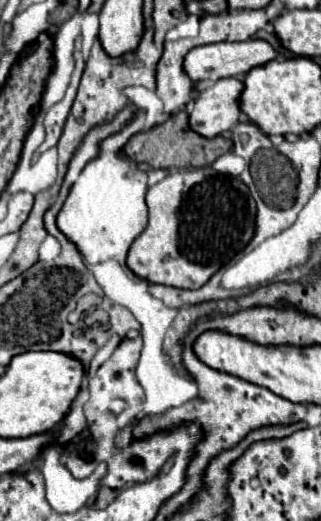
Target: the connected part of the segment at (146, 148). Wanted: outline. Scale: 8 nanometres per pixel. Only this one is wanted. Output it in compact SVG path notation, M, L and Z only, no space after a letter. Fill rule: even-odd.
M173 114L167 122L155 126L153 130L135 134L129 144L125 146L125 154L135 160L135 162L145 162L153 168L173 168L173 166L187 166L187 168L203 168L213 164L219 156L227 154L233 148L233 140L225 136L215 136L215 138L201 138L195 130L189 128L187 124L189 116L187 114ZM185 124L187 124L187 136L185 136Z

